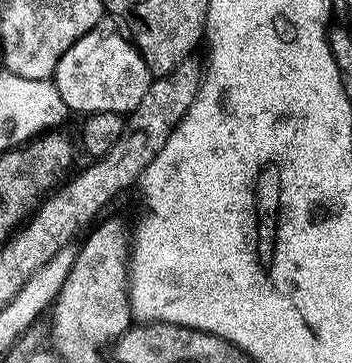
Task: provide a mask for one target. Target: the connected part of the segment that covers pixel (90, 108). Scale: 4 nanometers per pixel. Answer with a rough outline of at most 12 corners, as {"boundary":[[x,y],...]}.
{"boundary":[[119,19],[68,48],[67,111],[129,116],[152,75]]}

